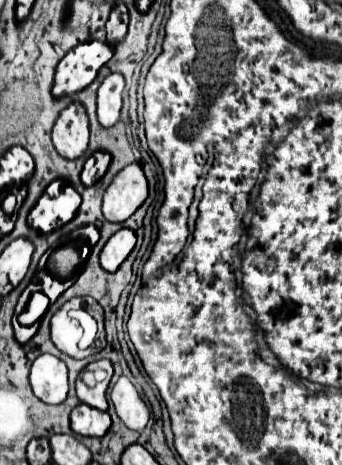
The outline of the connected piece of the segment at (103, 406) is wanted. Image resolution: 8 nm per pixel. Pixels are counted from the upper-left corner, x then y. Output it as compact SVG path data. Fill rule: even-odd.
M100 359L84 367L76 379L78 399L94 409L106 411L108 409L106 389L108 389L110 377L112 377L112 363L108 359Z

